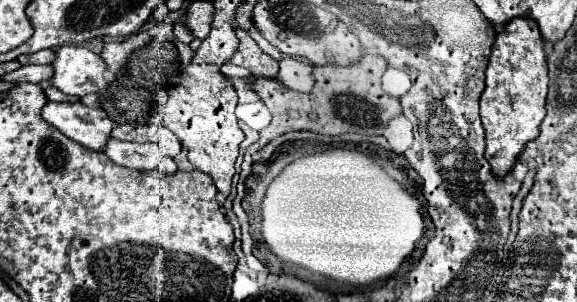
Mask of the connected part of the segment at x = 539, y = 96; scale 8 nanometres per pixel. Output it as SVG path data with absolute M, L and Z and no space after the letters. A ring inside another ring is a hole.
M514 17L496 35L490 61L486 67L486 89L480 97L480 117L486 131L486 159L490 159L490 165L494 165L494 175L506 175L514 167L526 143L538 137L540 123L546 115L544 109L546 93L548 93L548 69L544 57L544 39L540 35L538 23L528 17Z

